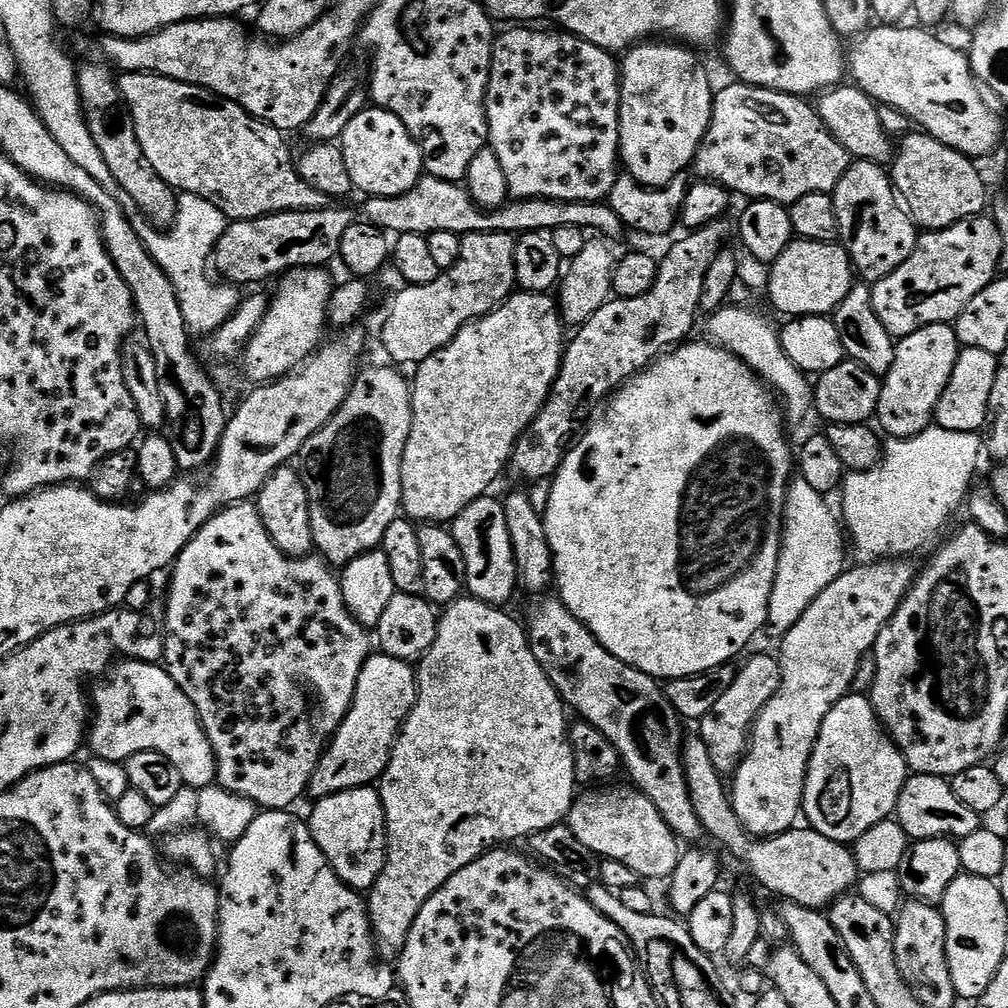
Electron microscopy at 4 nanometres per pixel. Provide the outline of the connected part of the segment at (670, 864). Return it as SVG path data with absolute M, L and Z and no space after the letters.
M612 786L585 791L588 792L585 796L584 793L577 795L566 817L568 827L578 842L582 842L582 846L586 846L597 857L622 862L634 870L637 877L667 881L682 855L682 844L676 833L670 830L662 814L658 814L654 802L637 792L635 787L608 787Z

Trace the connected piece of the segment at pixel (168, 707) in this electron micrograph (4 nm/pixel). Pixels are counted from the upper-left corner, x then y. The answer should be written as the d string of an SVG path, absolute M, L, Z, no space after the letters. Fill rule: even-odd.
M121 659L99 681L100 684L93 692L90 692L90 704L94 711L90 716L90 731L86 736L87 747L92 747L91 755L102 759L110 759L126 762L134 754L139 752L157 752L170 762L174 762L178 774L182 774L185 785L197 790L216 784L216 755L210 746L210 742L204 733L204 727L200 724L198 714L182 694L182 690L170 678L167 668L160 664L147 664L141 660Z

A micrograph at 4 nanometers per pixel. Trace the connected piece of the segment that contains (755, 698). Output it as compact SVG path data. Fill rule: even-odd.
M775 655L752 656L744 665L739 665L730 690L726 690L726 694L722 694L722 698L718 698L718 702L714 702L710 714L706 714L699 720L699 743L706 746L710 762L719 773L735 773L736 766L740 763L747 749L752 724L766 706L766 702L770 702L770 698L774 698L779 685L779 659Z

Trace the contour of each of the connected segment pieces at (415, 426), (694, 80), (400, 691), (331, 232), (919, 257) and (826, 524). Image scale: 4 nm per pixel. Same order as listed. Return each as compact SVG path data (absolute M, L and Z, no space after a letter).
M521 291L520 296L516 295L509 295L500 307L494 309L493 312L488 312L481 320L470 321L462 330L458 330L458 334L448 345L442 350L438 350L430 358L426 358L415 369L416 381L413 379L410 384L412 389L412 425L404 453L400 459L400 481L402 482L400 506L403 515L413 522L451 522L467 504L474 502L479 496L485 495L491 489L488 487L499 478L500 471L503 468L505 471L509 465L516 439L532 425L534 418L540 413L540 408L546 402L546 398L552 392L552 383L555 382L556 375L560 372L560 361L566 347L566 336L560 333L562 322L557 316L553 297L551 300L551 295L525 291Z
M636 46L631 49L623 57L624 65L621 63L618 68L620 76L620 155L618 157L619 163L637 180L637 185L643 186L648 190L659 190L672 183L681 175L680 171L684 167L691 165L696 159L696 151L700 149L700 144L704 140L704 135L708 129L708 123L712 117L712 102L714 99L714 92L708 89L708 84L695 72L695 60L687 56L684 52L679 52L679 47L668 46L672 48L644 48L648 46Z
M383 654L369 655L368 661L362 666L362 674L358 674L358 686L354 690L350 710L344 715L344 721L338 725L330 743L325 747L320 763L316 765L316 775L308 783L307 795L317 801L330 794L375 785L390 762L392 747L396 745L396 738L400 735L400 729L403 728L415 701L416 668L407 660L390 658Z
M325 206L318 210L302 210L301 212L279 212L273 216L259 216L253 220L237 220L229 223L224 229L222 238L214 249L214 268L221 272L223 279L233 286L244 284L260 284L271 276L283 277L285 274L298 268L320 268L328 266L334 260L334 253L342 242L342 234L354 223L344 208Z
M984 219L963 220L941 232L924 232L917 239L916 249L910 258L906 258L898 270L871 285L874 314L893 338L909 336L931 324L952 324L960 317L962 310L966 310L970 298L997 279L1002 239L994 220Z
M796 478L789 483L788 494L784 498L784 514L782 517L782 535L779 540L779 556L776 562L776 577L772 586L768 606L768 622L766 625L767 635L782 638L794 626L794 622L798 622L798 618L802 618L802 614L806 614L806 610L814 602L814 598L818 598L818 594L822 594L822 590L826 590L826 586L830 586L830 582L834 582L840 577L840 573L845 571L844 554L842 548L844 546L840 538L840 528L836 525L836 516L828 509L825 497L818 490L814 490L812 486L802 479Z

